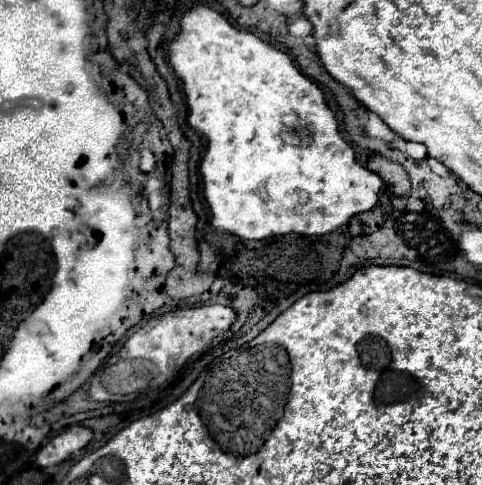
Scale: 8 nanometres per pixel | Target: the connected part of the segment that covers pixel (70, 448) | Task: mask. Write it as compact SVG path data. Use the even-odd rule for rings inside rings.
M69 426L61 434L51 436L47 444L43 444L35 454L37 466L55 466L69 458L73 452L85 448L85 444L93 438L91 430L83 426Z

